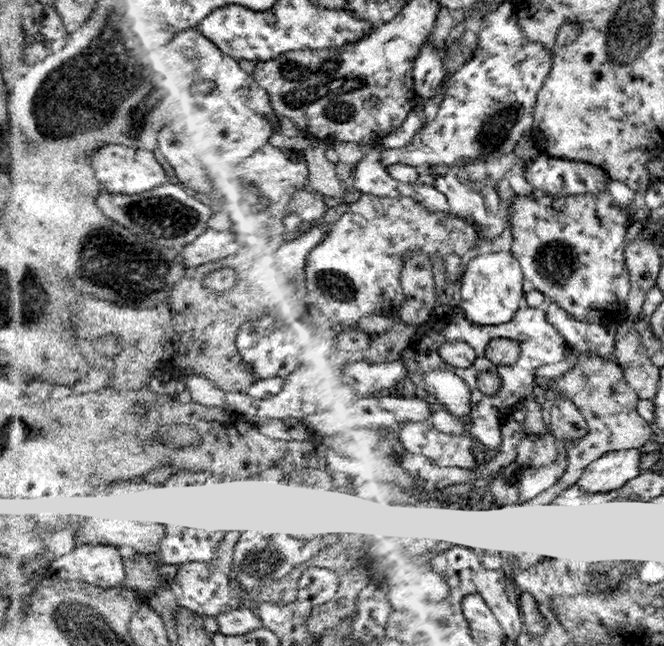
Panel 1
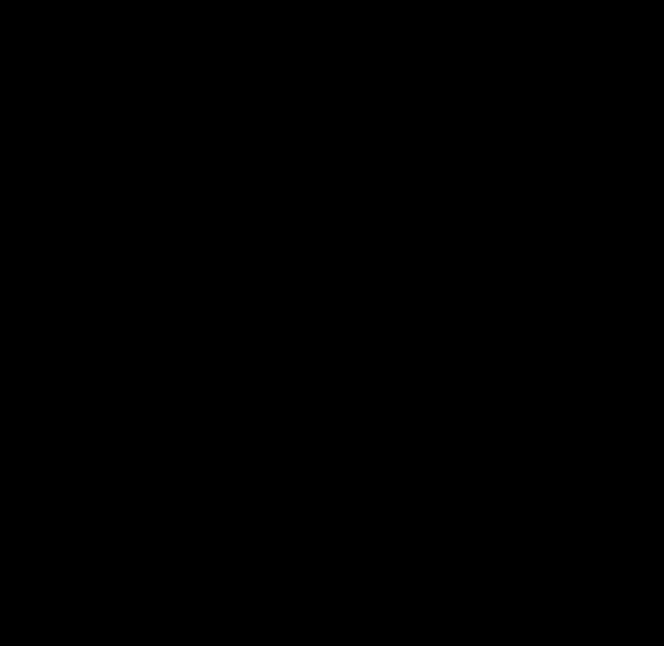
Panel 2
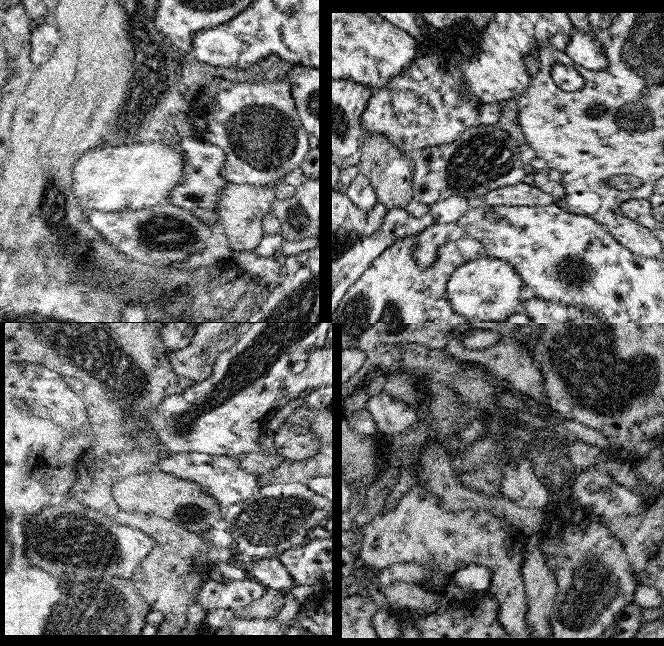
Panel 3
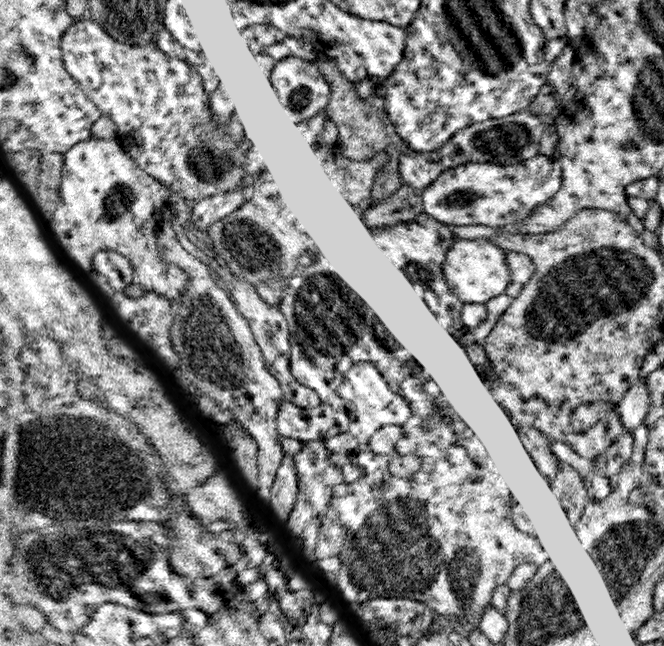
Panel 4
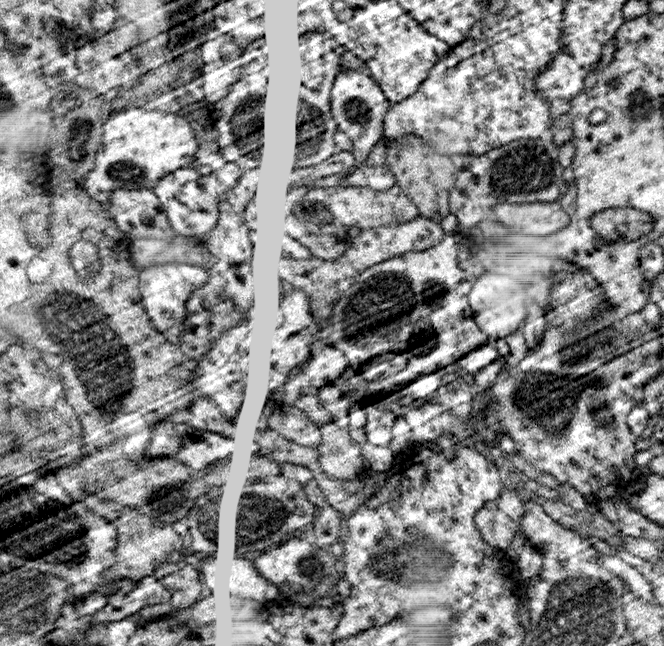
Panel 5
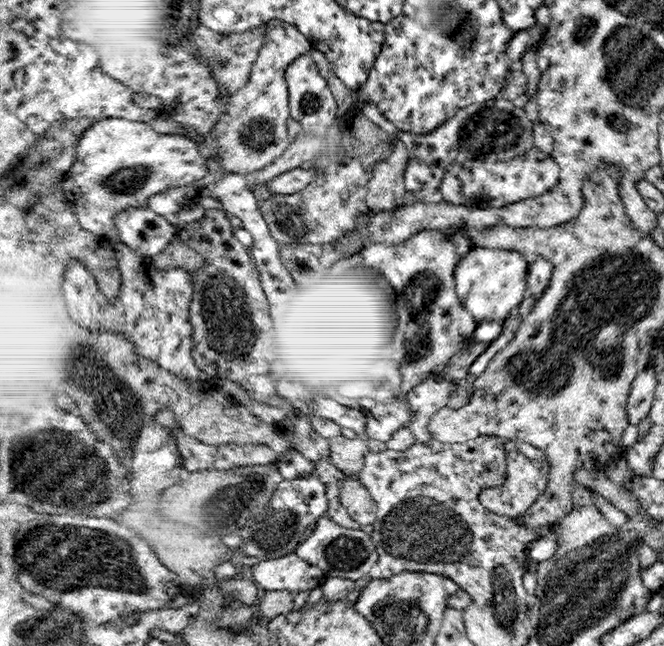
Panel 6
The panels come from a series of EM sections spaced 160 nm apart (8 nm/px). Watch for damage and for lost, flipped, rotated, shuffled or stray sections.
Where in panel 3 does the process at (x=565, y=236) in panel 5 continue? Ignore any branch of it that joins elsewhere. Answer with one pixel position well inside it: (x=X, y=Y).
(x=605, y=133)

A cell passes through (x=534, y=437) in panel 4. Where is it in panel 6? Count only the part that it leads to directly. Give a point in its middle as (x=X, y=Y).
(x=527, y=478)

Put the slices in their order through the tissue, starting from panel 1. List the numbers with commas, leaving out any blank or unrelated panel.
1, 3, 5, 6, 4

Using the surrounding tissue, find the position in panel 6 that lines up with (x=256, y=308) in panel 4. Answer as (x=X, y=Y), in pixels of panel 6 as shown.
(x=283, y=291)

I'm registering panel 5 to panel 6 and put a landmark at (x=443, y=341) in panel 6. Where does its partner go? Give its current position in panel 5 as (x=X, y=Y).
(x=454, y=334)

